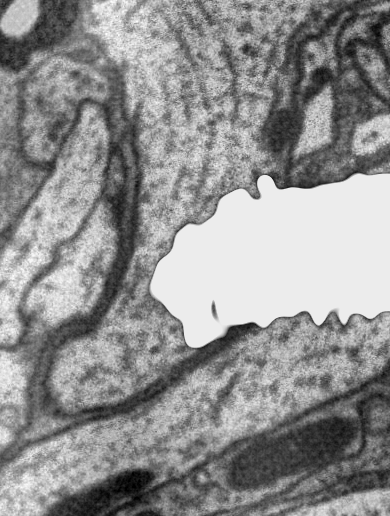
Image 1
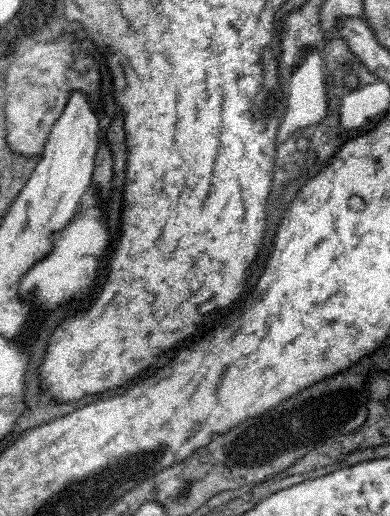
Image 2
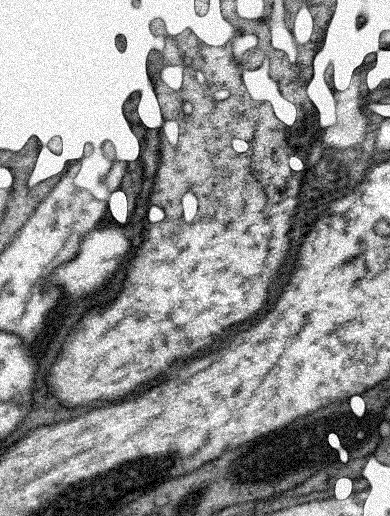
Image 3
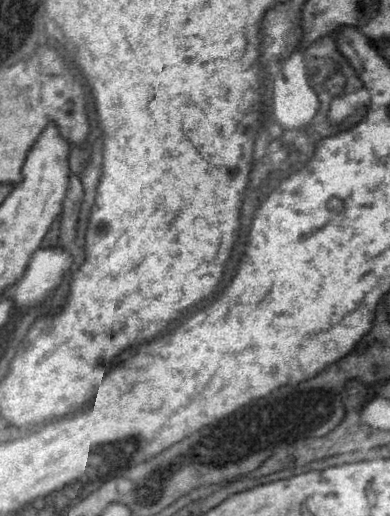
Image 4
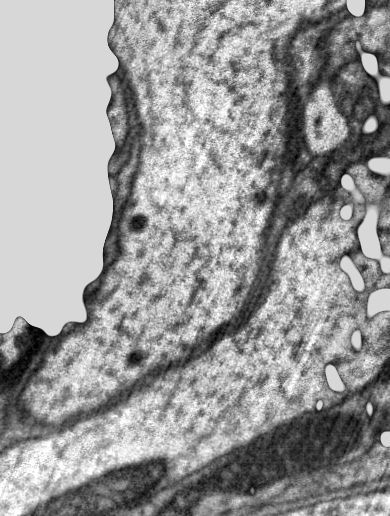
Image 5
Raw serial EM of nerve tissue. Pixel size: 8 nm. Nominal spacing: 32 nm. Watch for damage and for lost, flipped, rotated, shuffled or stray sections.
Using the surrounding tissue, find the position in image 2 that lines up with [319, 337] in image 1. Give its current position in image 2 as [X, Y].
[316, 311]

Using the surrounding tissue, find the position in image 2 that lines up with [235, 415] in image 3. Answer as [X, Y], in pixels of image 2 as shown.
[222, 401]

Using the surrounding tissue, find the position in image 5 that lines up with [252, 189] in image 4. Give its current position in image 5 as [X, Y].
[280, 215]

